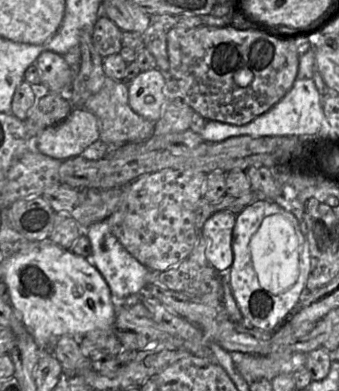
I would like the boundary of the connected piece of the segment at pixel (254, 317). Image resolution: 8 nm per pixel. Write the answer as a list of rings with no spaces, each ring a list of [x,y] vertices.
[[[255,199],[236,215],[232,250],[229,285],[244,322],[266,332],[275,332],[290,317],[306,291],[311,268],[306,235],[304,236],[297,219],[290,211],[274,200]]]

